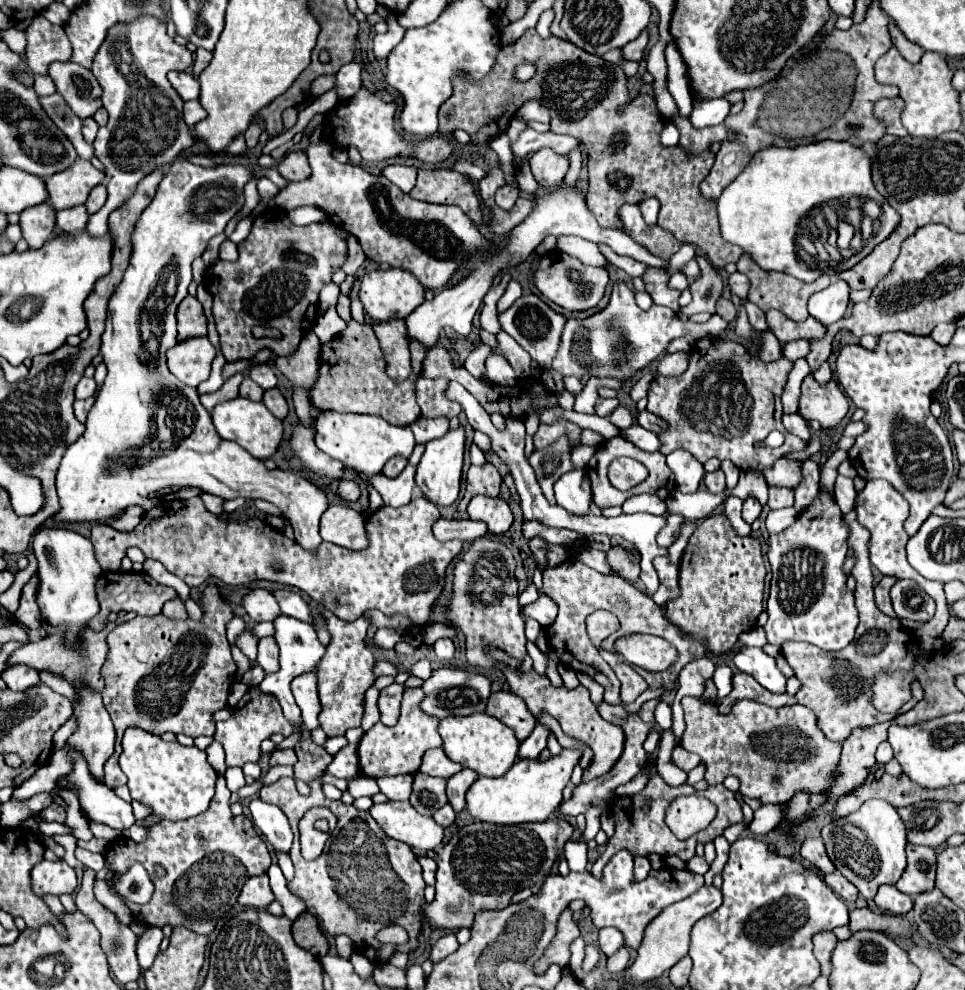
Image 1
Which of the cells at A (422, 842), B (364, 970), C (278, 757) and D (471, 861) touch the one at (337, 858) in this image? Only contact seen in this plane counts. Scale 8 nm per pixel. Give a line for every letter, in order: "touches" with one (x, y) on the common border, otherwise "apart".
A: touches (390, 835)
B: touches (365, 957)
C: touches (296, 757)
D: touches (422, 911)

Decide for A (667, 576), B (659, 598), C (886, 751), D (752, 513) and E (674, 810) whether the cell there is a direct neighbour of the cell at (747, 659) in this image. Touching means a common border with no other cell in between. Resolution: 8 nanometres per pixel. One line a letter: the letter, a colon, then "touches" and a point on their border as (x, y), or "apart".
A: apart
B: apart
C: apart
D: apart
E: apart

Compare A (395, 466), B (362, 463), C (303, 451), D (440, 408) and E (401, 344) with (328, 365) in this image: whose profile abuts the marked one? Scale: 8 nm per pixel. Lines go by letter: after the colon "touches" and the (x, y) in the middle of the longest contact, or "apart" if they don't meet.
A: apart
B: touches (368, 414)
C: touches (316, 409)
D: touches (416, 397)
E: touches (384, 357)

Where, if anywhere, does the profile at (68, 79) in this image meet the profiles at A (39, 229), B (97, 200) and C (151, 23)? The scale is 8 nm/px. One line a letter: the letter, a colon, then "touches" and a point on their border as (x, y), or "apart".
A: apart
B: apart
C: touches (99, 85)

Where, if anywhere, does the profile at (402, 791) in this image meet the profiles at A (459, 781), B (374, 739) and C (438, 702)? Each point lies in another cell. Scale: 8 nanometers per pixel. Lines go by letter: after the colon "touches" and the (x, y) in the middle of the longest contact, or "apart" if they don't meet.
A: apart
B: touches (395, 775)
C: apart

